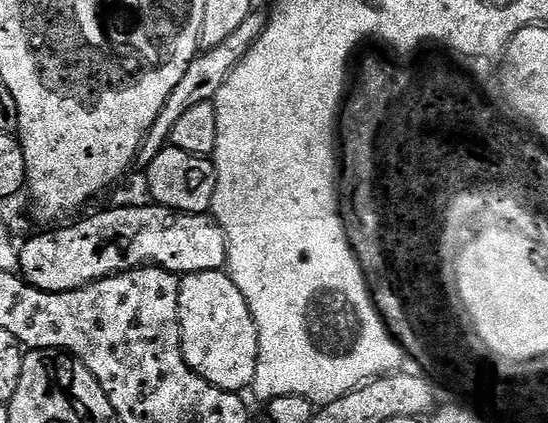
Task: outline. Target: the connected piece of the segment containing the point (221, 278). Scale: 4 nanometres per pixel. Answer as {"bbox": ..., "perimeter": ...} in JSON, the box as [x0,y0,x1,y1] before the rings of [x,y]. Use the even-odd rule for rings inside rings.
{"bbox":[179,271,259,393],"perimeter":[[[226,271],[189,272],[179,282],[179,329],[183,357],[214,388],[242,393],[255,383],[259,335],[253,314]]]}

